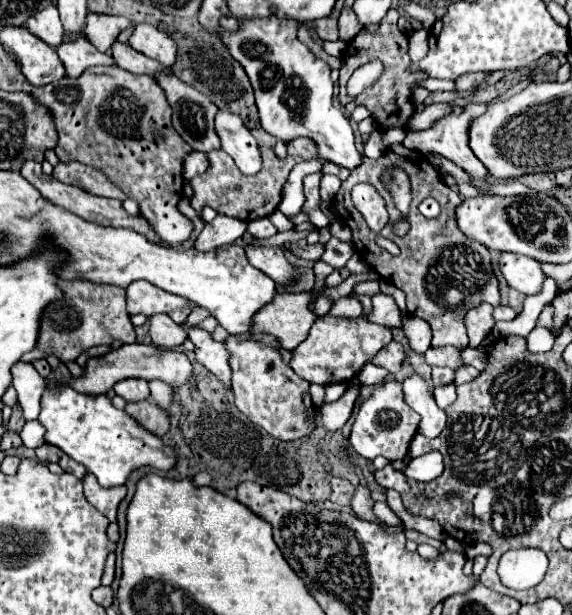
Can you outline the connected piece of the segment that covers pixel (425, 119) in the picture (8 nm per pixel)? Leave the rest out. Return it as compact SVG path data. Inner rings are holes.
M432 103L424 111L414 113L414 117L408 119L406 131L422 131L422 129L428 129L434 121L438 121L440 117L444 117L448 113L452 113L452 107L448 103Z

